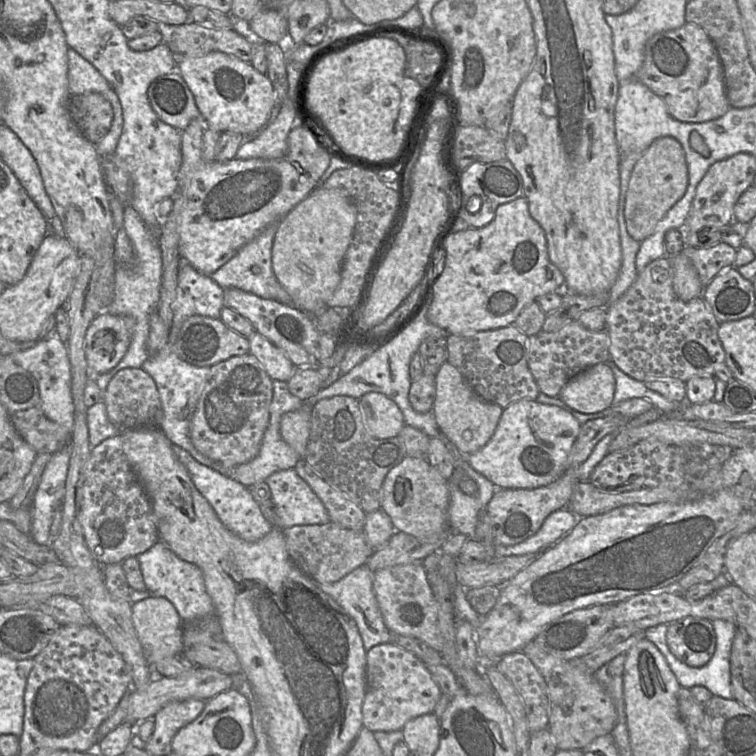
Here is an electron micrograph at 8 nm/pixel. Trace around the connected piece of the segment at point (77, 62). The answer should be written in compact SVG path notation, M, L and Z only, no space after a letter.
M71 48L68 49L67 57L69 96L99 93L110 102L112 109L113 105L120 104L109 83L91 63Z

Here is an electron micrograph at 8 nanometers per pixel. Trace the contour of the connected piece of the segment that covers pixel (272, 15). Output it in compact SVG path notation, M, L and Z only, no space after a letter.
M274 9L263 10L246 23L247 29L266 44L278 44L288 33L286 17Z

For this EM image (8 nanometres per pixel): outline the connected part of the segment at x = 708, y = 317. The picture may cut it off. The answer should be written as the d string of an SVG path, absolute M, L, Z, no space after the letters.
M663 256L649 263L627 291L608 305L606 311L610 360L635 380L647 382L673 378L686 382L692 377L713 376L717 367L724 364L725 353L717 334L720 324L702 297L689 302L677 298L673 289L673 268L669 257Z

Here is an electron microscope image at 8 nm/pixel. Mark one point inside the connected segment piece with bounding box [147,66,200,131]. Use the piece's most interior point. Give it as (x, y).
(169, 96)

